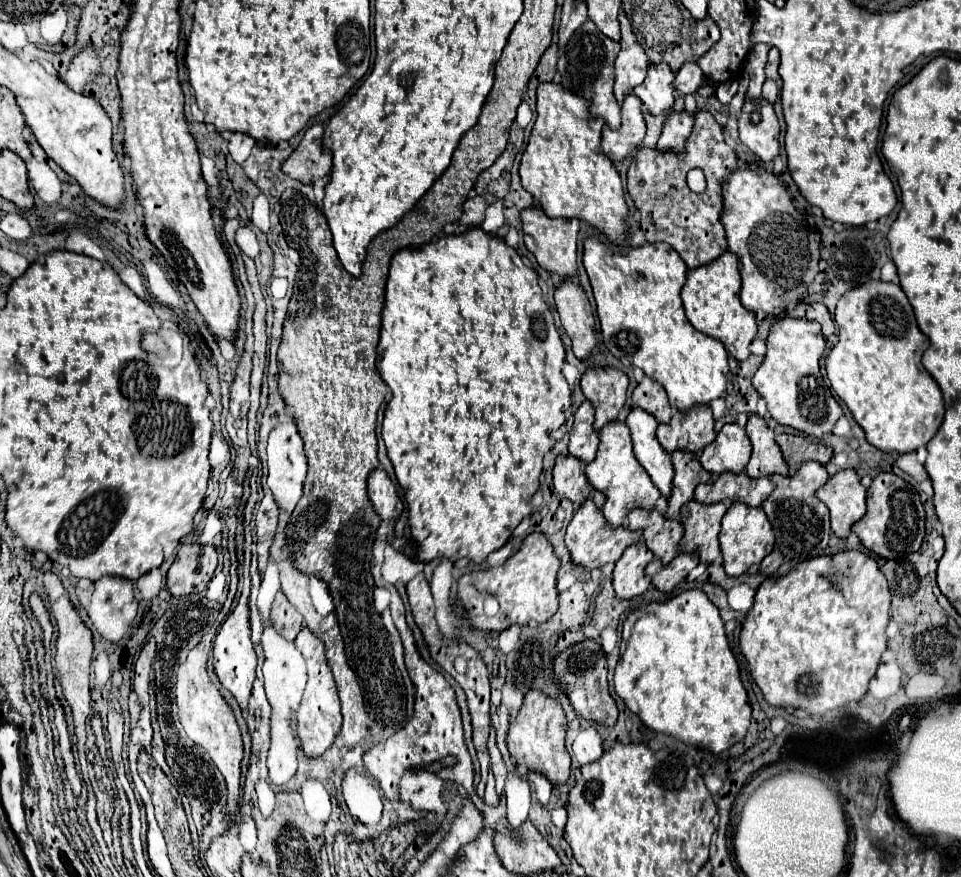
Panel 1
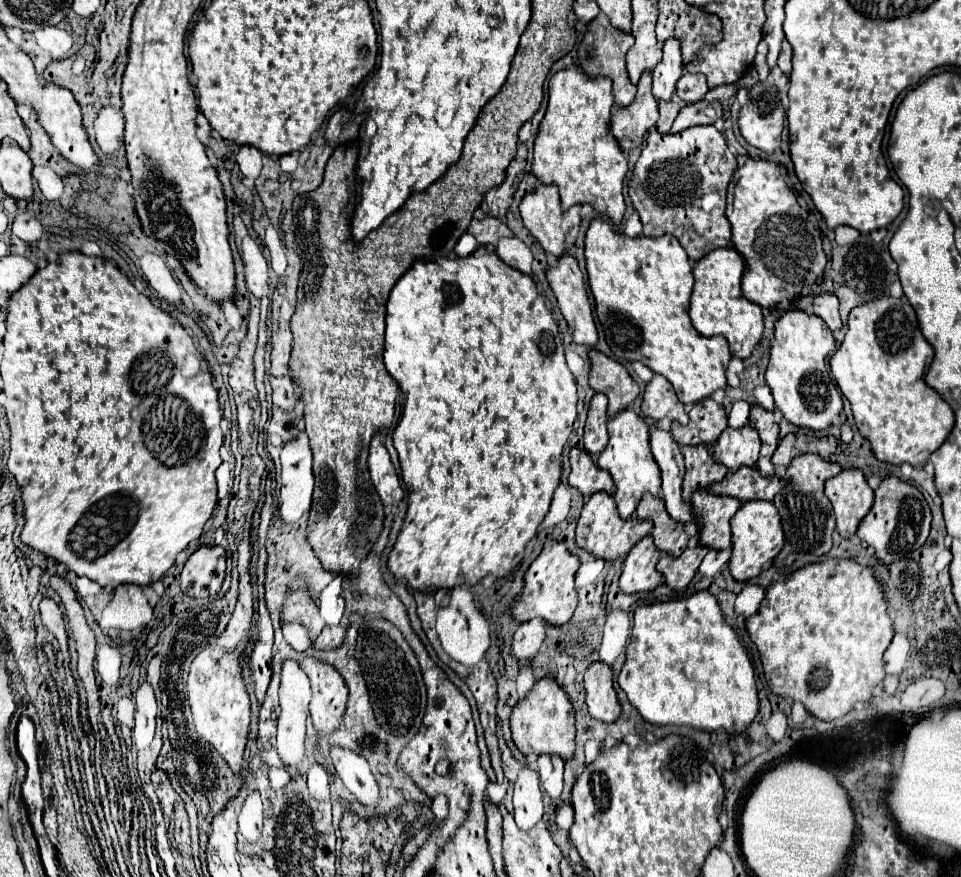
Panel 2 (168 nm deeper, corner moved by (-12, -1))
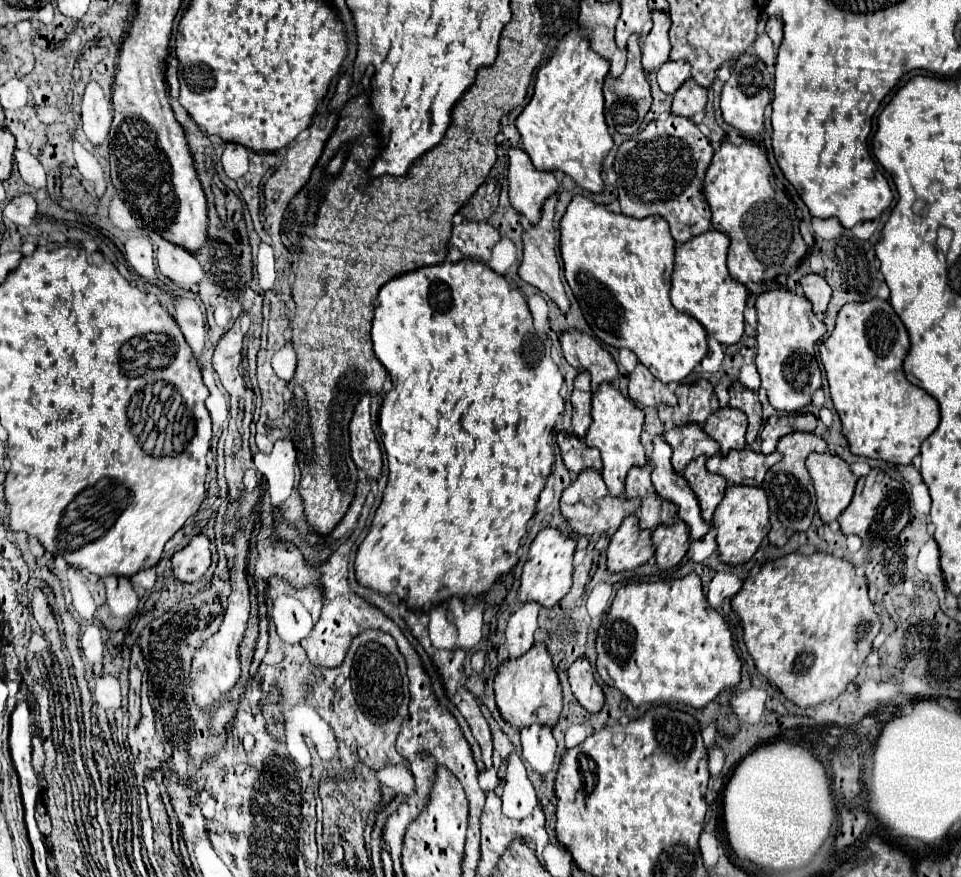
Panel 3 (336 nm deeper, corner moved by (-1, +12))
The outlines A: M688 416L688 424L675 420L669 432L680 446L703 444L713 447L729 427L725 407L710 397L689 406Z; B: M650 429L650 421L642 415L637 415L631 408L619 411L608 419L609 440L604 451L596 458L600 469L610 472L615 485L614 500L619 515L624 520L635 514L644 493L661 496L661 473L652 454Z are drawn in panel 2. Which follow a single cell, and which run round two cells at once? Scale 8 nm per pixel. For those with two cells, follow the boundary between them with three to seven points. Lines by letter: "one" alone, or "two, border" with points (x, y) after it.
A: one
B: one

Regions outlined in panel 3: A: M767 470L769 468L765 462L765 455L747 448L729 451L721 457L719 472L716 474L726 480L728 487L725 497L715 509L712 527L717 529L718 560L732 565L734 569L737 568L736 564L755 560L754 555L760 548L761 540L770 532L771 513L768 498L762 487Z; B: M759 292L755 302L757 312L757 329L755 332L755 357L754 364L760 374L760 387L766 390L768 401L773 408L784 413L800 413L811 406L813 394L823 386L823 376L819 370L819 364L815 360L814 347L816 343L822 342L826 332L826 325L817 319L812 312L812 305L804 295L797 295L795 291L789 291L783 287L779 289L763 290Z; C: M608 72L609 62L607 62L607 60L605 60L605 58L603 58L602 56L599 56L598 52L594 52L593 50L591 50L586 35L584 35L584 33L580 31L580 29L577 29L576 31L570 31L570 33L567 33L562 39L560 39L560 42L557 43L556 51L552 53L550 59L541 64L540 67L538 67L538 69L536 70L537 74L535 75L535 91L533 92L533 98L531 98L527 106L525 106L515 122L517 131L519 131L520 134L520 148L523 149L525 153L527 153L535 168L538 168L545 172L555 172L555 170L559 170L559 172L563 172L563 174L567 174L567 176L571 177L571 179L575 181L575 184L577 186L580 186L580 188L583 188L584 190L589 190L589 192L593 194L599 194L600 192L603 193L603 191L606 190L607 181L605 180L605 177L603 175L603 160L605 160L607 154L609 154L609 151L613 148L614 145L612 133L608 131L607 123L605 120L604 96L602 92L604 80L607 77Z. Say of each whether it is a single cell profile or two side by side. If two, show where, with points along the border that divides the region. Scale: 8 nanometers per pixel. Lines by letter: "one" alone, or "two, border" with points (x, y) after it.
A: two, border (728, 485), (743, 484), (761, 487)
B: one
C: one

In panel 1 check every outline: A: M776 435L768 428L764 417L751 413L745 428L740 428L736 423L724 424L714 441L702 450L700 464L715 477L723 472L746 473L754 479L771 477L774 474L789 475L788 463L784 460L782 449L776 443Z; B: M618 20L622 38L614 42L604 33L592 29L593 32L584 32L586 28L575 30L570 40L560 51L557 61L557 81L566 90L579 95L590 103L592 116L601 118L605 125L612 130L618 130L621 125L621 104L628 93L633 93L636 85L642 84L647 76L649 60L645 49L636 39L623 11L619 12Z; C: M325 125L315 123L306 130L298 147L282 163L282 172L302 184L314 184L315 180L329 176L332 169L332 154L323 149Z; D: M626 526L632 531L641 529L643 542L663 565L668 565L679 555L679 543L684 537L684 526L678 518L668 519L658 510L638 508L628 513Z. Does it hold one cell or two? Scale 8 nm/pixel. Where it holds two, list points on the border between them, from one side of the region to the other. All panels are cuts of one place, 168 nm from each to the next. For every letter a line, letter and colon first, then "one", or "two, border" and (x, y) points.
A: two, border (745, 428), (747, 438), (752, 446), (744, 469), (745, 472)
B: two, border (619, 42), (620, 49), (613, 61), (614, 82), (612, 91), (620, 105)
C: one
D: one

